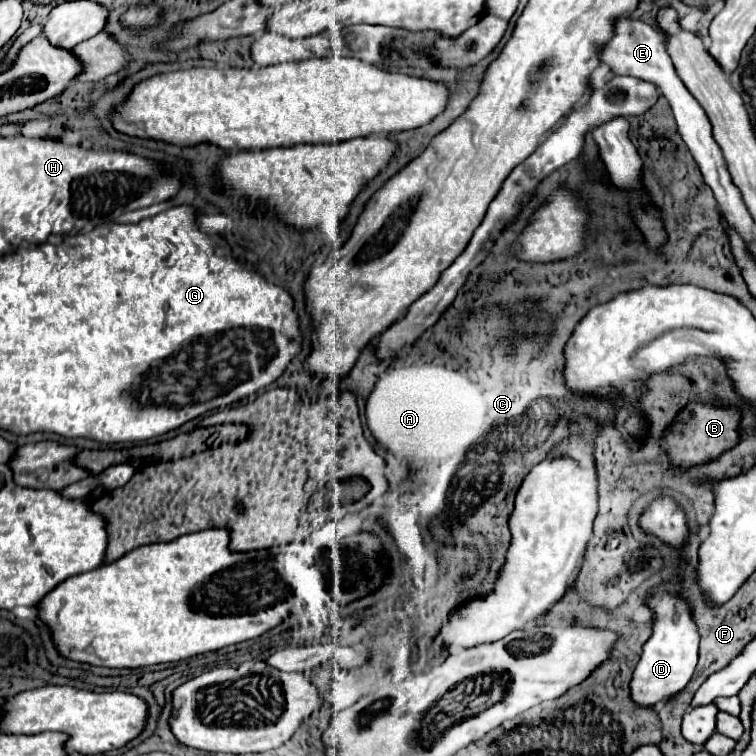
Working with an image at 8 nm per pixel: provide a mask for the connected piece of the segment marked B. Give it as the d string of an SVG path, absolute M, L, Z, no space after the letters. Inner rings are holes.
M690 403L686 405L670 429L664 435L664 447L668 457L682 467L692 467L698 463L704 463L708 459L718 457L726 449L730 449L738 439L738 411L726 409L726 407L714 407L714 405L702 405L702 403Z

